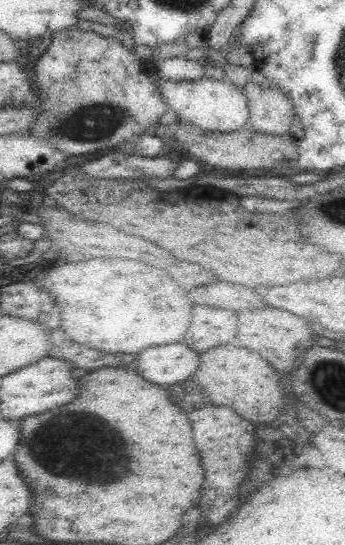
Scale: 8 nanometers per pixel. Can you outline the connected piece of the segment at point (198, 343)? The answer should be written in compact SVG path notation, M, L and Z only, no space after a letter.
M196 306L192 310L190 330L184 334L182 342L196 352L204 352L212 346L226 344L232 334L236 334L236 318L230 310Z

